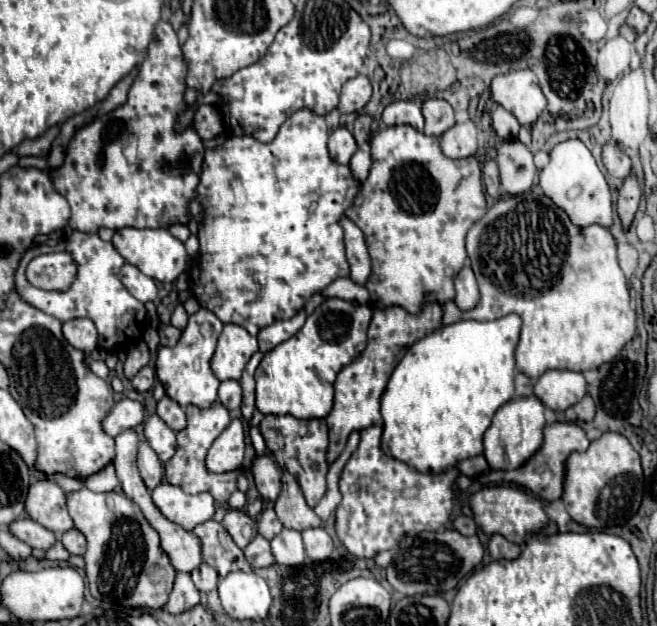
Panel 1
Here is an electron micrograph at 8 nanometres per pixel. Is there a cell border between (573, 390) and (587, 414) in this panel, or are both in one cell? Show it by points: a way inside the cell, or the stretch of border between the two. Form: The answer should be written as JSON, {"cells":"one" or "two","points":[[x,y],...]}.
{"cells":"two","points":[[561,414],[570,406],[575,406],[580,402],[587,393]]}

